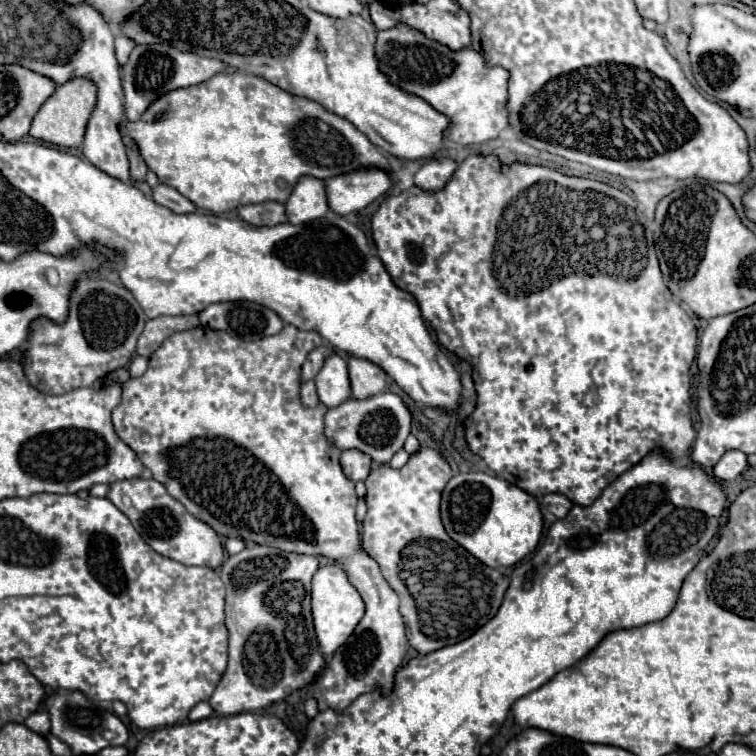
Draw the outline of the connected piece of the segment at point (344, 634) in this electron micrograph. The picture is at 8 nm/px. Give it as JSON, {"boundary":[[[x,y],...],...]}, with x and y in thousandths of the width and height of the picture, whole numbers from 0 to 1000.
{"boundary":[[[430,746],[414,762],[414,783],[411,783],[411,812],[414,828],[419,839],[419,849],[430,868],[438,868],[470,833],[475,817],[480,815],[480,794],[475,783],[462,772],[459,759],[451,746]]]}

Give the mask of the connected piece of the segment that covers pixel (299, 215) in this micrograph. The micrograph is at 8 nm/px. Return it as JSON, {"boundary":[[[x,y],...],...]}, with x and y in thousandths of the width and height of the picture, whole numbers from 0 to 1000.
{"boundary":[[[398,235],[388,257],[377,267],[377,283],[385,296],[401,296],[433,283],[433,262],[427,241],[419,235]]]}

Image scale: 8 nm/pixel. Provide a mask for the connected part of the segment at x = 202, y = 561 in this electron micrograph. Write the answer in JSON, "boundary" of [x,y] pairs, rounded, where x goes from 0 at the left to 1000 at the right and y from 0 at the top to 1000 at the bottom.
{"boundary":[[[173,632],[147,640],[147,651],[142,656],[181,698],[181,704],[192,712],[192,717],[210,733],[229,738],[245,749],[271,749],[271,751],[292,751],[298,730],[287,704],[271,690],[255,685],[245,669],[224,656],[218,643],[205,632]]]}

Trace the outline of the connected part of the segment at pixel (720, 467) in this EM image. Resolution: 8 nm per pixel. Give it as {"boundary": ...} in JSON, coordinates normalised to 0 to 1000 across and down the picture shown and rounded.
{"boundary":[[[967,595],[948,611],[948,616],[943,619],[943,627],[951,635],[970,635],[985,619],[988,619],[988,603],[980,595]]]}

